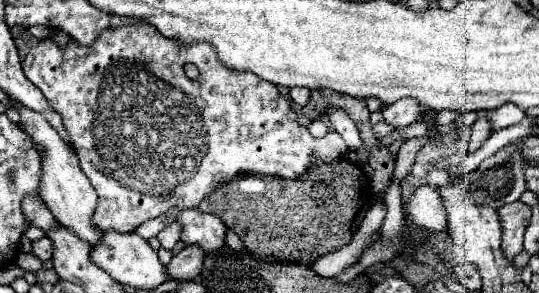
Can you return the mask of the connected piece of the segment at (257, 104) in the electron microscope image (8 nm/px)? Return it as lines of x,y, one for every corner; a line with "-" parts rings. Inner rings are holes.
138,20
134,24
128,24
128,26
104,30
104,34
100,34
100,38
96,38
96,42
92,46
80,46
78,42
72,42
72,40
66,46
56,46
50,38
40,40
22,58
22,70
28,76
28,80
42,90
48,104
62,116
62,124
64,124
66,132
70,134
70,142
72,142
72,146
74,146
74,150
80,158
80,168
98,192
98,206
96,206
94,222
96,222
96,226
100,226
100,230
134,232
140,224
144,224
150,218
156,218
156,216
164,214
168,208
174,208
174,206
178,206
182,210
184,208
196,208
200,204
200,200
206,198
216,186
232,180
238,174
272,174
272,176
280,176
280,178
298,178
308,170
308,166
316,158
320,158
324,162
334,162
336,158
344,156
346,150
348,150
344,140
336,132
328,132
326,138
322,138
322,140
312,138
308,128
300,126
298,116
292,110
288,98
286,98
286,106
282,104
282,94
278,92
278,88
272,82
264,82
262,78
258,78
256,74
250,74
250,72
238,72
238,70
226,68
220,62
220,58
216,56
214,46
210,46
210,44
194,42
190,46
184,46
178,40
162,36
152,24
142,22
142,20
-
188,62
196,62
196,68
200,72
198,80
188,80
184,76
184,66

